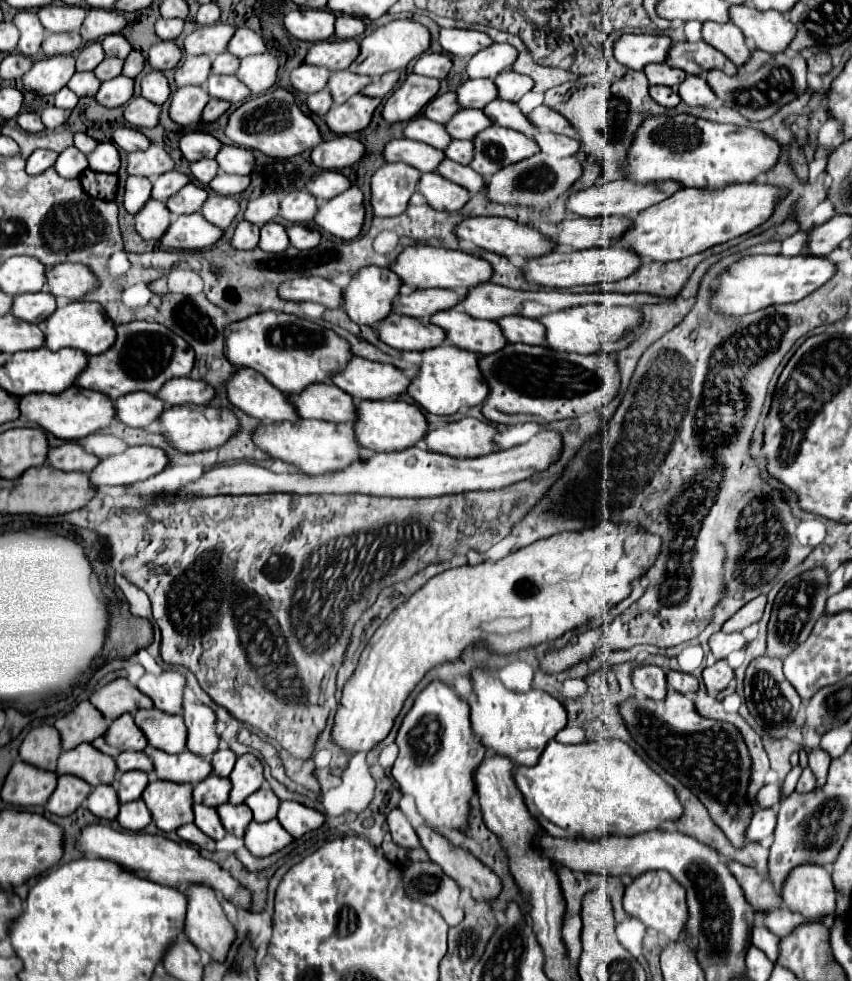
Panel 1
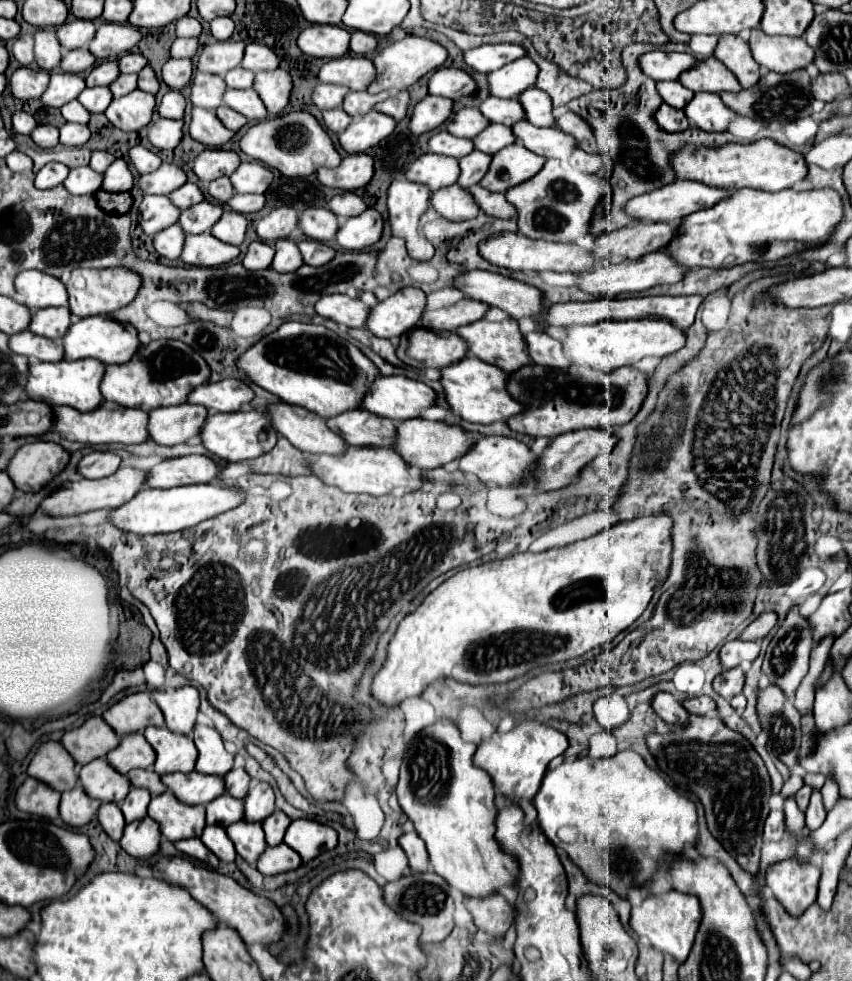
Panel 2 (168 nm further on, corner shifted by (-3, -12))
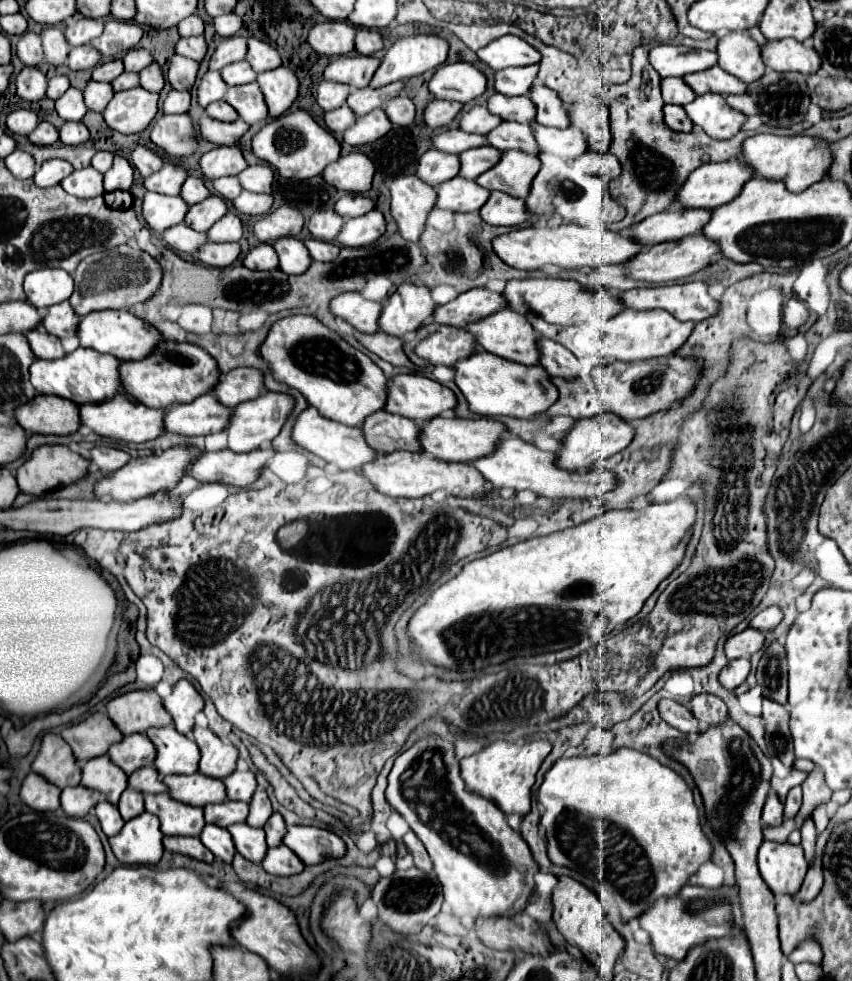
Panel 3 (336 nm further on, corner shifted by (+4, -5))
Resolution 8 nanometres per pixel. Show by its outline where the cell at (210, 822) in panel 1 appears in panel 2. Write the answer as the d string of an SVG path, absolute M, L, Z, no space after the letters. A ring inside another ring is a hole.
M206 825L200 839L206 843L206 847L208 847L220 861L224 861L224 863L234 861L234 857L236 857L234 843L230 843L230 837L226 835L226 829L224 829L224 827L210 827L210 825Z

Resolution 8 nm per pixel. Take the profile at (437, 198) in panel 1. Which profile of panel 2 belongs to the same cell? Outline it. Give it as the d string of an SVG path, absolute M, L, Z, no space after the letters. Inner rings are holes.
M450 185L434 191L430 195L430 205L448 221L466 221L480 213L472 195L460 185Z

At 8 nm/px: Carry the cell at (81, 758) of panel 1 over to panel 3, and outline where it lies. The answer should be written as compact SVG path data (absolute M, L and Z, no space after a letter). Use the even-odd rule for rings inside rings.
M97 756L83 764L83 786L97 790L101 794L111 794L113 792L113 804L117 806L123 790L127 788L127 774L117 768L109 756Z

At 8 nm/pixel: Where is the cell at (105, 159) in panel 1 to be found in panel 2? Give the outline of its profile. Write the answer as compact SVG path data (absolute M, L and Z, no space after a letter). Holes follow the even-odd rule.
M116 159L106 171L104 171L104 181L102 181L102 189L104 191L112 191L112 193L122 193L122 191L130 191L134 183L134 177L126 165L124 159Z

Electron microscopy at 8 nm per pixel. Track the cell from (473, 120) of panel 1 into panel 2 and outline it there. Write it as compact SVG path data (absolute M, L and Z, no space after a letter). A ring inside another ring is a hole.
M490 123L490 127L486 127L486 131L480 131L478 137L472 139L474 149L478 149L482 153L488 153L488 155L500 151L502 147L506 147L514 141L516 141L516 137L512 135L510 127L496 125L496 123Z

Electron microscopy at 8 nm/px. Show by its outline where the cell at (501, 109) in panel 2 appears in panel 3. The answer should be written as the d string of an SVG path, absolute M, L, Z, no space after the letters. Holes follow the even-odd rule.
M495 94L487 102L487 110L501 116L503 120L513 120L523 124L529 124L531 120L535 120L535 104L531 102L529 96L509 98L509 96Z

